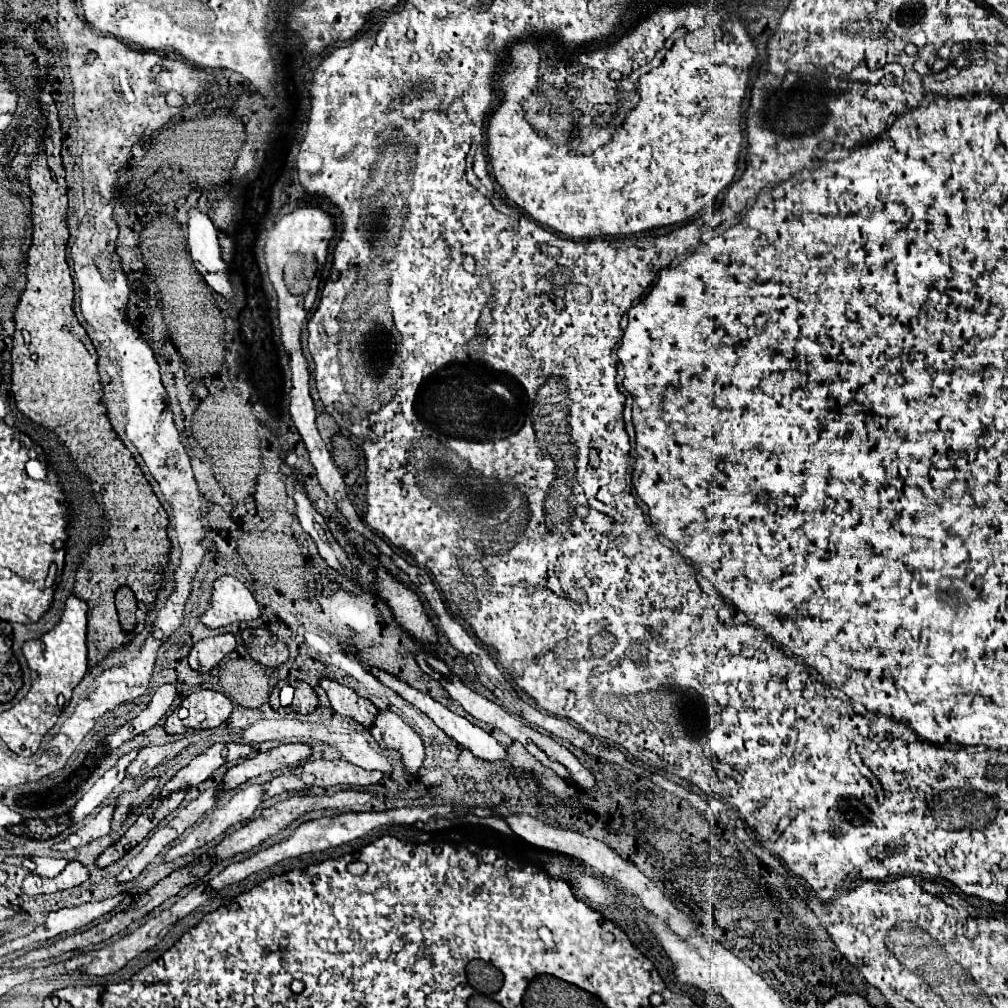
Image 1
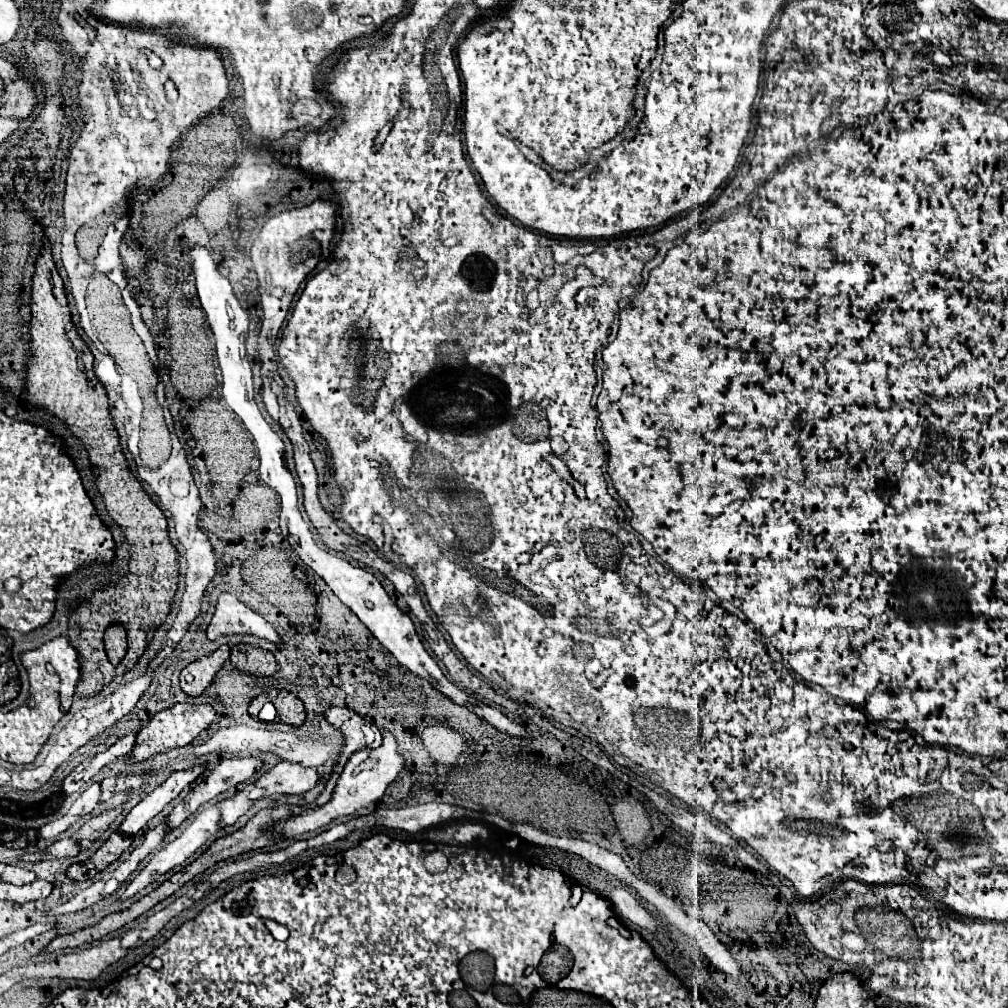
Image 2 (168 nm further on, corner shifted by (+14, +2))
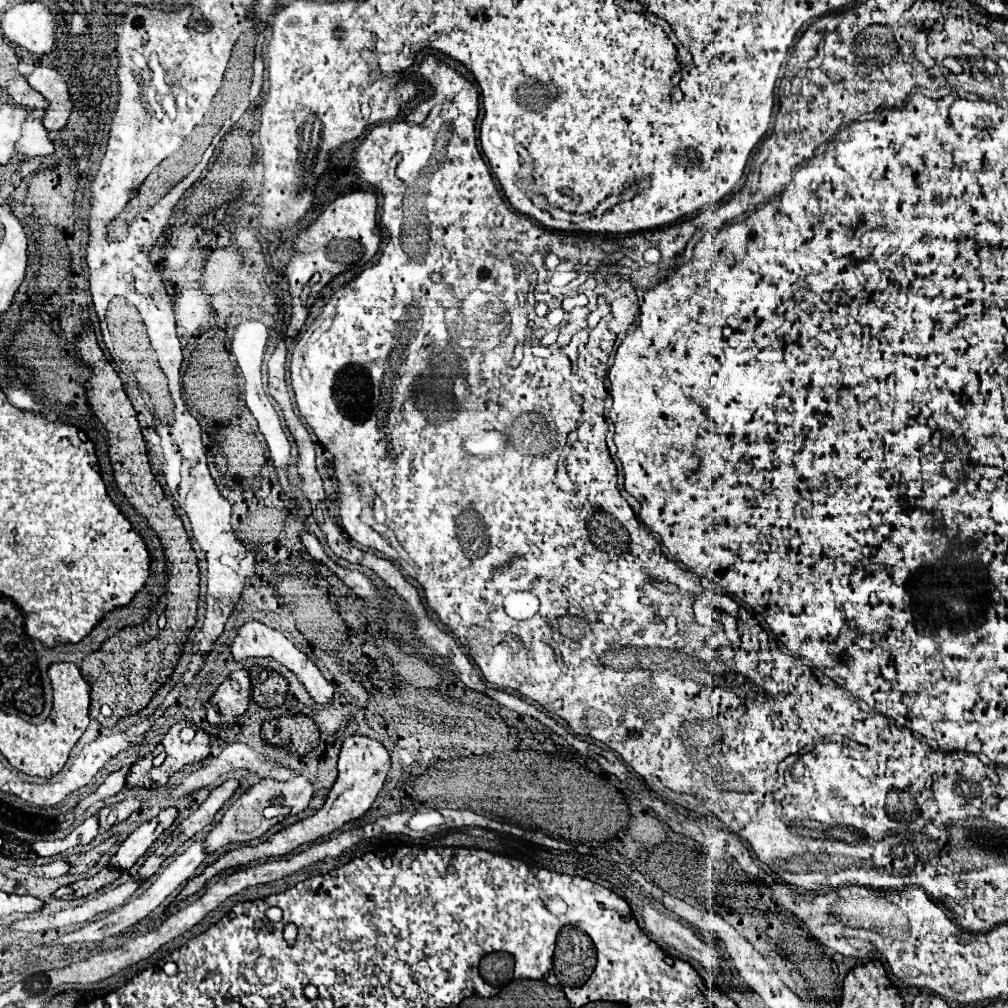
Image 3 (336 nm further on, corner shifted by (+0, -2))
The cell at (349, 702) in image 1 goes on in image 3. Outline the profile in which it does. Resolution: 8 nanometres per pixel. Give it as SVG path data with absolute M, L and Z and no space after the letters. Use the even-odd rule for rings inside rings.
M348 735L348 737L344 739L344 743L342 743L342 751L340 751L340 759L338 759L338 779L336 779L332 791L328 793L328 799L326 799L326 803L322 805L322 809L318 809L312 817L306 817L306 819L302 819L302 821L296 821L296 823L284 827L282 831L274 833L268 841L264 841L264 843L260 843L260 845L254 845L254 847L244 845L244 847L238 847L238 849L232 849L232 851L220 855L212 865L208 865L208 867L204 869L204 873L196 875L194 879L188 881L188 885L186 885L186 887L182 889L182 893L170 903L170 907L178 905L180 901L188 899L190 895L202 891L204 885L206 885L212 877L220 875L220 873L226 871L226 869L240 867L240 865L248 865L248 863L252 863L252 861L256 861L256 859L262 859L262 857L286 855L286 853L290 853L290 851L294 851L294 849L298 849L300 845L314 843L316 839L338 831L344 823L362 817L362 815L368 811L368 807L372 807L374 799L378 797L378 791L382 789L388 771L390 771L390 753L388 753L388 749L386 749L380 741L374 741L374 739L366 737L366 735Z

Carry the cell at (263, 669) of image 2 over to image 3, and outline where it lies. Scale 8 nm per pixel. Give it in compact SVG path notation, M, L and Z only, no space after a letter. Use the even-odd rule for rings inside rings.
M250 667L250 683L254 689L254 701L260 707L278 707L284 703L288 681L274 669Z

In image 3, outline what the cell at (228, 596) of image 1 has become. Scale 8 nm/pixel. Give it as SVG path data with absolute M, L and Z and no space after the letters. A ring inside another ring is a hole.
M252 619L252 621L246 621L246 623L238 629L238 635L236 635L234 643L232 643L232 655L234 655L234 659L244 659L244 657L272 657L272 659L276 659L278 663L286 665L292 673L296 673L296 677L304 683L304 687L308 689L308 693L312 695L314 701L318 701L318 703L328 703L330 697L332 697L332 691L334 691L332 685L322 677L320 669L310 661L310 657L308 657L306 653L302 653L300 649L296 649L296 645L294 645L290 639L286 639L280 631L268 627L268 625L262 623L262 621Z

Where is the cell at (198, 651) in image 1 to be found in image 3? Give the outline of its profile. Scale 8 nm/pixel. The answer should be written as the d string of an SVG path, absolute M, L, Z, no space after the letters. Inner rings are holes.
M246 669L228 675L206 703L206 719L212 725L232 725L238 715L246 713L250 701L250 679Z

